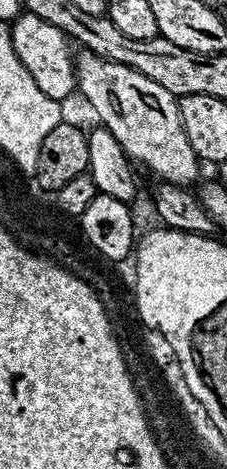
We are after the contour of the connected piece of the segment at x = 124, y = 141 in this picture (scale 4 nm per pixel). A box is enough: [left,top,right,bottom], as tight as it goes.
[75,50,201,185]

